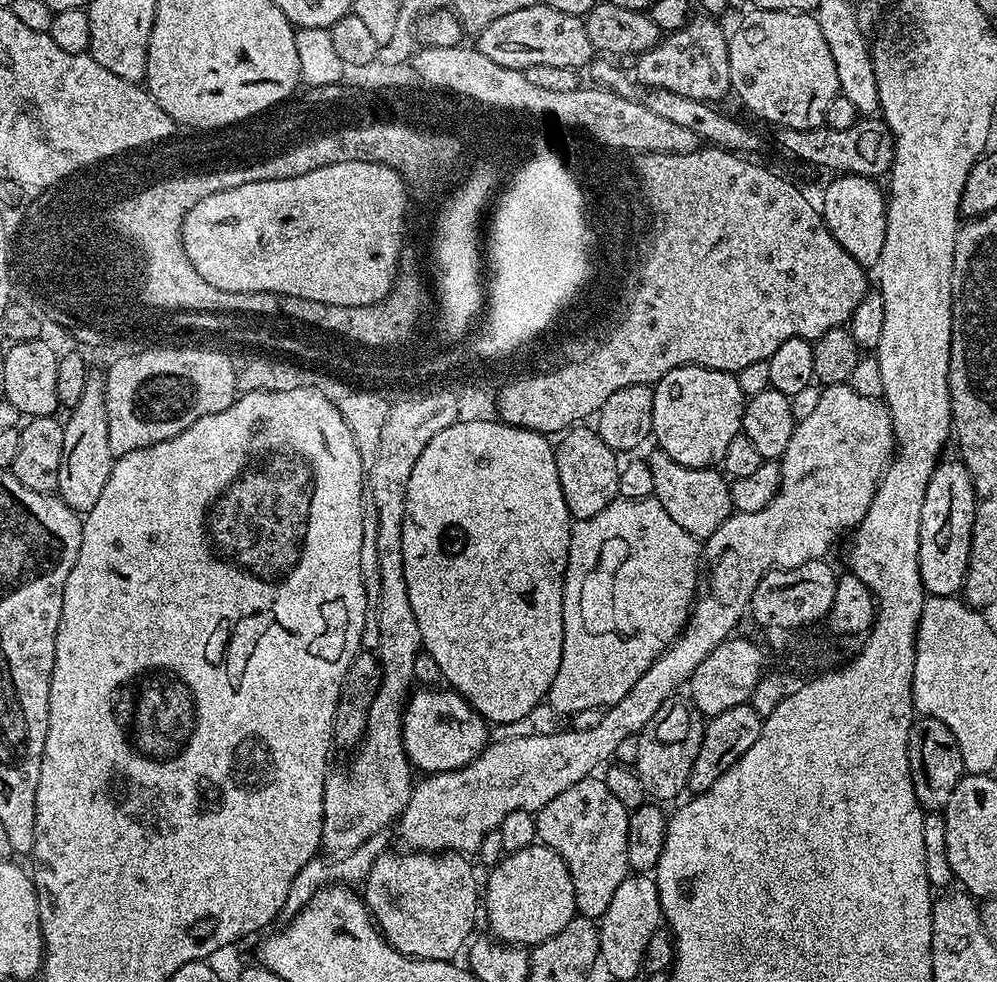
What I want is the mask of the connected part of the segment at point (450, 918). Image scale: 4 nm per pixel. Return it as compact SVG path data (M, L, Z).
M411 850L403 853L405 856L392 856L385 854L380 856L370 866L370 874L362 882L362 899L368 905L368 911L372 913L372 918L376 922L380 935L387 940L390 946L394 946L402 954L413 956L415 960L452 960L456 955L461 955L462 949L469 943L473 935L472 927L476 924L476 912L478 916L478 884L476 888L476 876L472 873L472 864L467 855L459 852L414 852Z

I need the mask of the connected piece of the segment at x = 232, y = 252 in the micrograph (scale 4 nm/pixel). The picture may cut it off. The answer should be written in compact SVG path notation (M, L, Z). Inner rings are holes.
M359 160L358 162L334 162L330 166L322 166L318 170L310 170L301 176L287 176L285 180L246 182L233 189L222 190L220 193L210 194L202 198L186 214L180 225L180 238L184 242L186 258L210 282L210 286L218 286L218 290L236 292L270 292L278 297L297 296L310 299L313 302L329 303L330 306L370 307L383 300L391 290L393 280L396 279L396 263L399 248L406 241L404 235L404 211L410 205L409 189L406 187L405 177L390 165L376 164L373 160Z

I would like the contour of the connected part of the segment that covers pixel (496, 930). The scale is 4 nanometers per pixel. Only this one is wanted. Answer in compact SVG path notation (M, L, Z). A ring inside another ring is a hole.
M534 843L528 848L507 853L488 872L488 885L482 888L482 912L488 915L491 935L508 946L535 946L546 938L558 934L566 922L570 922L576 911L576 891L566 862L554 850L542 843Z

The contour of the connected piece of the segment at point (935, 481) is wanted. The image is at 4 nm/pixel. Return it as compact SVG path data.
M959 458L941 459L926 486L918 534L918 570L928 596L956 596L963 589L975 517L976 491L970 470Z

